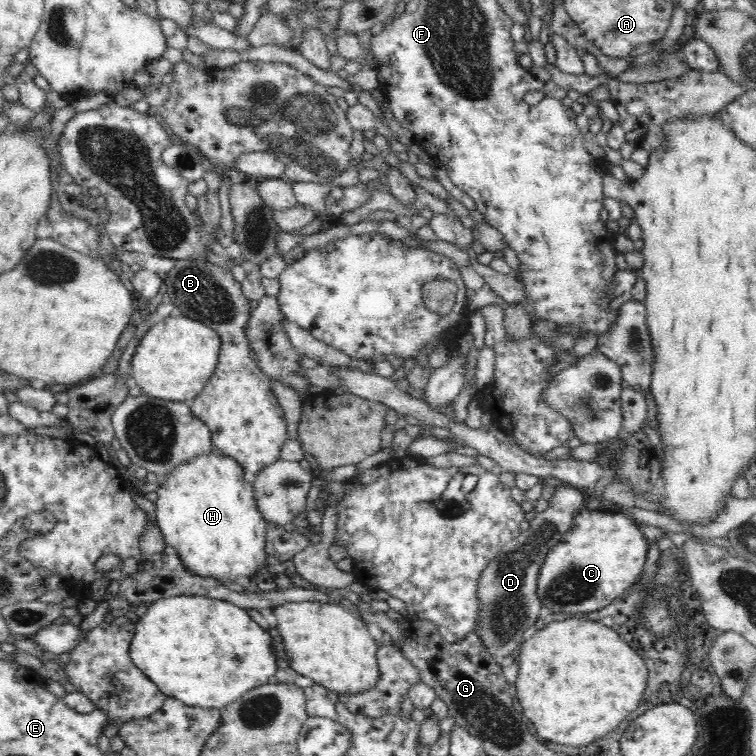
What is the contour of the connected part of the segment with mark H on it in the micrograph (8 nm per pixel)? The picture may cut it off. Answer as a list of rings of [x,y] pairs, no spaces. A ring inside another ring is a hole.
[[[213,448],[208,454],[197,456],[171,470],[157,489],[157,494],[155,522],[166,544],[178,551],[184,567],[190,573],[220,581],[235,581],[238,576],[252,578],[264,567],[268,523],[257,507],[253,484],[246,480],[244,469],[234,458],[218,453]]]

